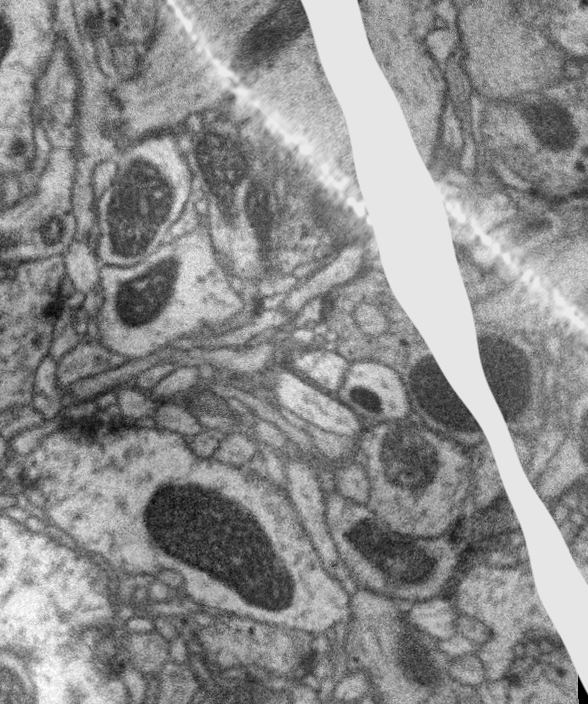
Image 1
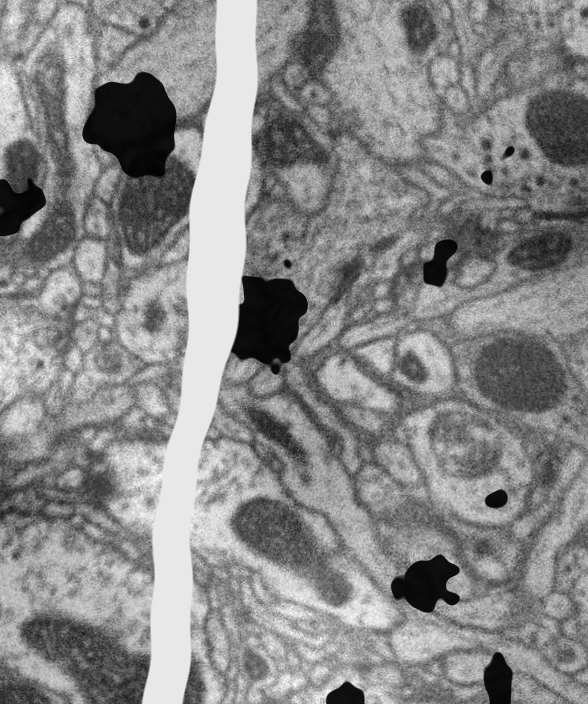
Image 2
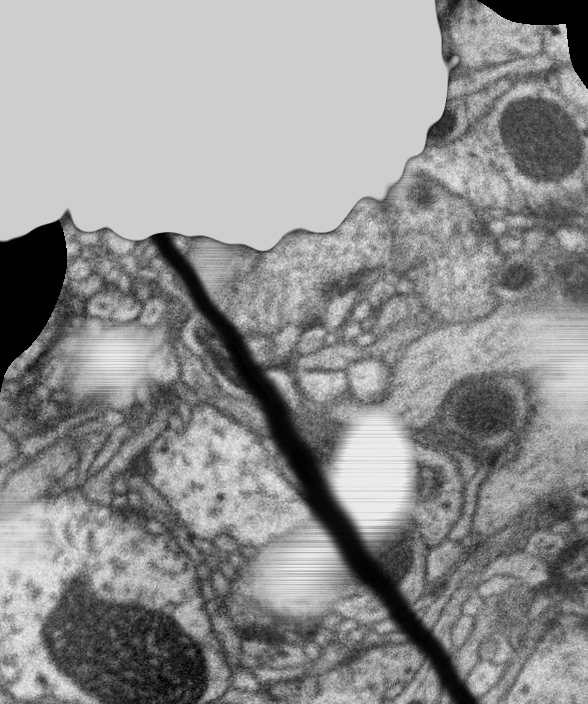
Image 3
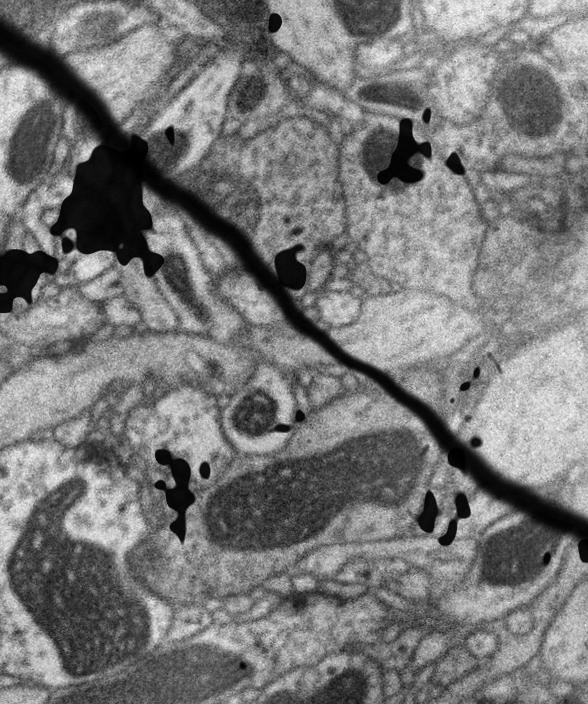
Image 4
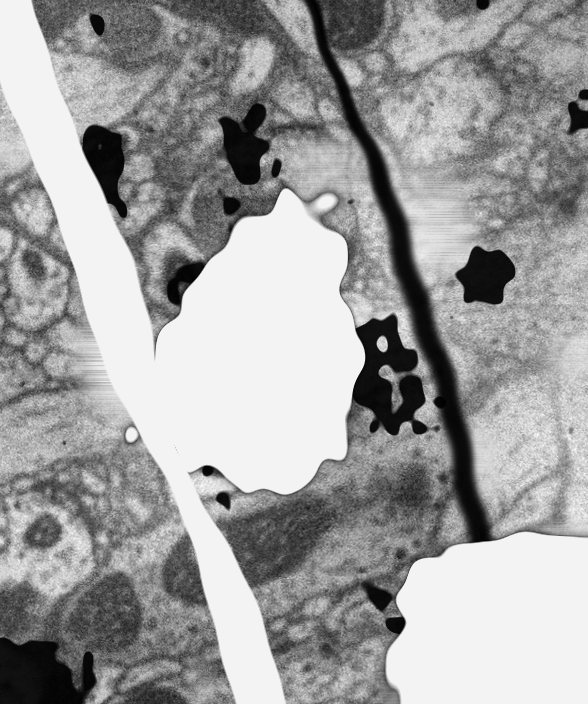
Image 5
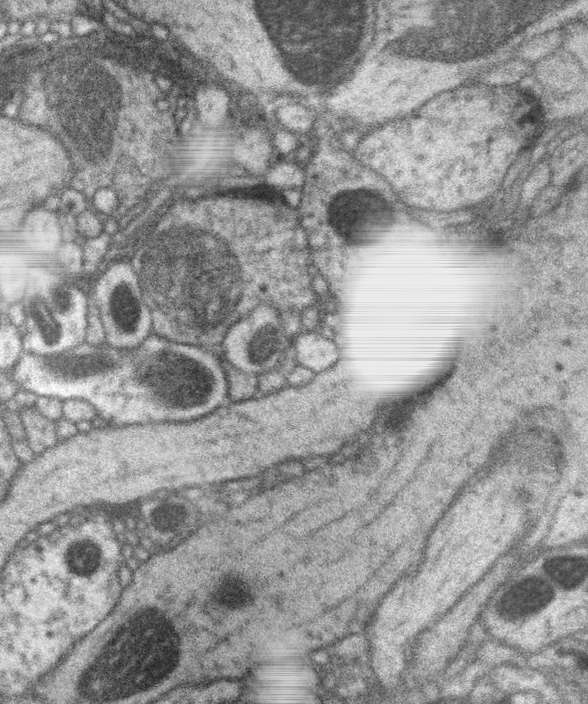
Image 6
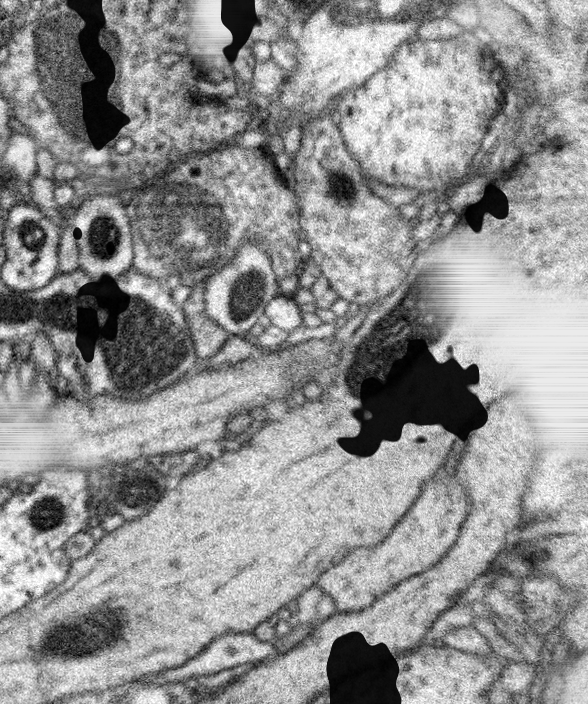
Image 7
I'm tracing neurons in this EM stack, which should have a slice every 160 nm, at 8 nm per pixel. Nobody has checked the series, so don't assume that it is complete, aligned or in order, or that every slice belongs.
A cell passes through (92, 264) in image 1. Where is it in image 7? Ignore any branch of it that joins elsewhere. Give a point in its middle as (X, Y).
(20, 156)

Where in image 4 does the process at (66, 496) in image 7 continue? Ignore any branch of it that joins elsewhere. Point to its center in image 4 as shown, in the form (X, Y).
(40, 550)

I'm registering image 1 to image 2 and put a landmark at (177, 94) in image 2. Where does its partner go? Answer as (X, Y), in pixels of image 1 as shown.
(162, 97)

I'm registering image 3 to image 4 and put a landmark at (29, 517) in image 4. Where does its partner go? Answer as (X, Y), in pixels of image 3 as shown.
(60, 585)

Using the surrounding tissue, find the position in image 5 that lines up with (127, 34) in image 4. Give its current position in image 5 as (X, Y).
(158, 34)

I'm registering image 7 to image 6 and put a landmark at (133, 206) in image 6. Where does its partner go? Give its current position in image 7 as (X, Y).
(135, 156)

